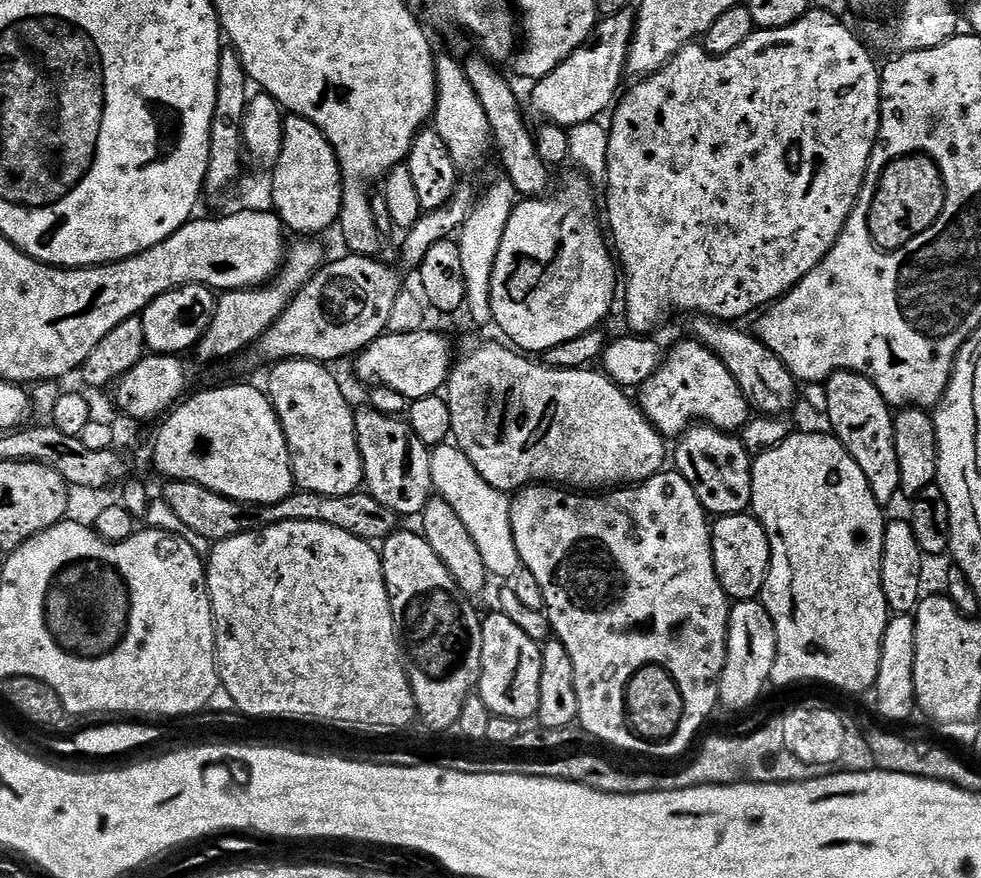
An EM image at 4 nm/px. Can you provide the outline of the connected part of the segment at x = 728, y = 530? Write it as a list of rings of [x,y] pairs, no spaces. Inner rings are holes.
[[[742,512],[733,516],[719,517],[711,525],[711,530],[714,570],[729,601],[757,599],[766,582],[772,553],[770,542],[766,538],[766,530],[755,516]]]

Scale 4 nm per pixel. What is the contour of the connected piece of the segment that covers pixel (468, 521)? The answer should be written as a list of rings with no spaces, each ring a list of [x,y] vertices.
[[[445,442],[431,449],[430,478],[435,495],[438,495],[462,518],[466,530],[470,530],[470,538],[478,546],[482,554],[482,562],[486,562],[489,577],[504,576],[510,578],[522,566],[518,546],[514,546],[514,530],[510,522],[511,499],[500,492],[478,470],[474,470],[474,462],[466,458],[466,454],[455,443]]]

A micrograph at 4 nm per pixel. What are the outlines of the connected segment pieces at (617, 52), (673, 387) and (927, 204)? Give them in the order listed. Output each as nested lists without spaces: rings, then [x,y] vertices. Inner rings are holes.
[[[631,7],[603,17],[586,44],[574,50],[574,54],[570,54],[570,58],[562,61],[553,72],[531,85],[532,108],[541,116],[539,119],[565,130],[582,122],[599,121],[600,115],[613,107],[621,91],[620,79],[626,76],[628,51],[635,29],[636,13]]]
[[[696,338],[687,339],[681,344],[674,345],[669,352],[667,349],[666,355],[661,359],[659,370],[640,385],[638,403],[644,416],[665,438],[678,438],[686,429],[701,422],[709,424],[711,428],[721,428],[724,432],[739,433],[750,419],[750,407],[738,382],[712,349]]]
[[[919,154],[896,159],[888,164],[886,170],[881,174],[874,202],[871,203],[870,218],[867,220],[871,240],[884,252],[900,249],[906,242],[910,242],[910,238],[929,229],[937,221],[943,206],[945,206],[945,180],[942,178],[937,164],[928,156]]]

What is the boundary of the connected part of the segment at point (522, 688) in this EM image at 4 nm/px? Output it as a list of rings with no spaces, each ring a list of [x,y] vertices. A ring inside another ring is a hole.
[[[493,610],[480,621],[482,626],[482,674],[478,685],[478,694],[482,702],[492,711],[493,716],[510,718],[521,722],[530,721],[538,710],[538,685],[542,683],[542,648],[534,642],[505,612]]]

